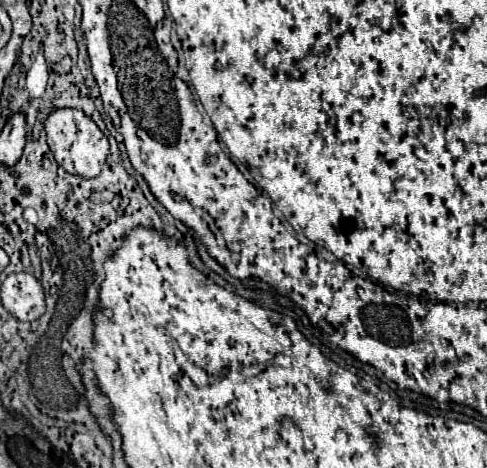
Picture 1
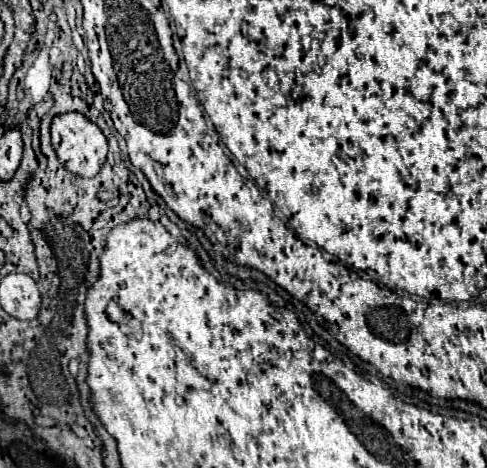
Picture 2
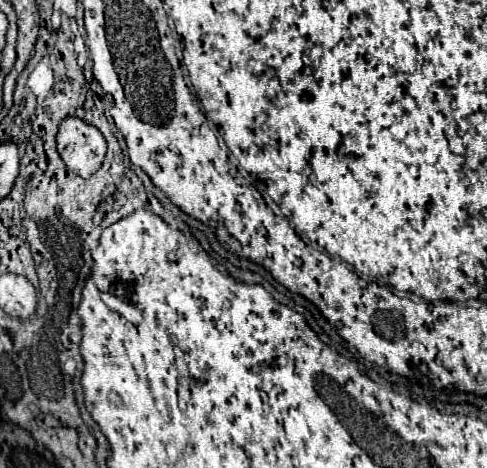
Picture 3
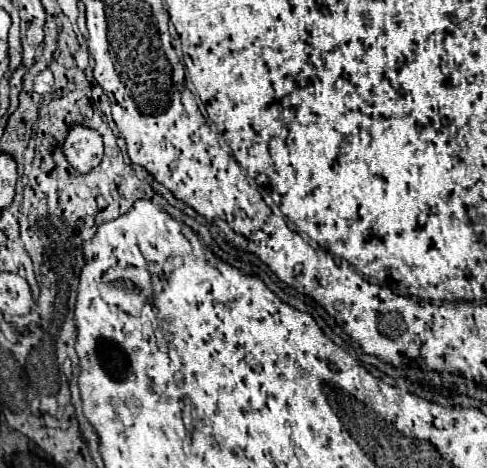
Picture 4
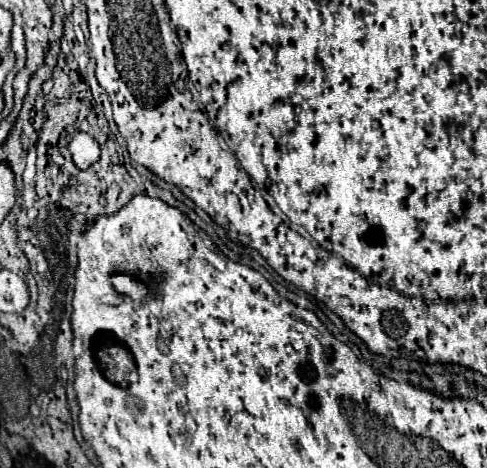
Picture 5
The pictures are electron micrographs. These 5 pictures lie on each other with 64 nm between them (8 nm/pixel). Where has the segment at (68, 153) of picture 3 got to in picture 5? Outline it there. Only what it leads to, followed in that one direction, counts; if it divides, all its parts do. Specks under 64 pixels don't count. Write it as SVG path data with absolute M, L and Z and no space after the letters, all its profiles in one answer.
M84 132L76 134L70 142L70 152L72 152L72 158L74 158L74 164L80 168L80 170L86 170L92 162L98 160L100 156L100 148L96 144L96 140Z

